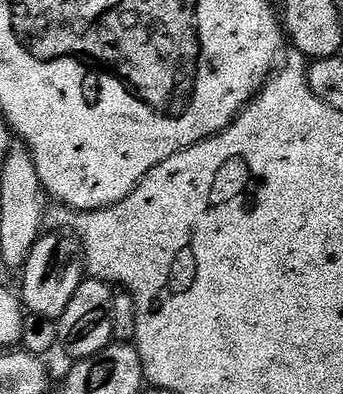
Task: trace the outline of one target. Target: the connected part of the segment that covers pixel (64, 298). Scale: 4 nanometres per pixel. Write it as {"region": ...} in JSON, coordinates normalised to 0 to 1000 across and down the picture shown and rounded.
{"region":[[[131,591],[99,619],[76,660],[64,688],[70,718],[52,726],[52,744],[73,789],[85,797],[175,810],[181,792],[192,792],[192,772],[216,761],[216,741],[227,741],[233,718],[251,703],[245,640],[233,632],[230,612],[207,591],[184,591]]]}

